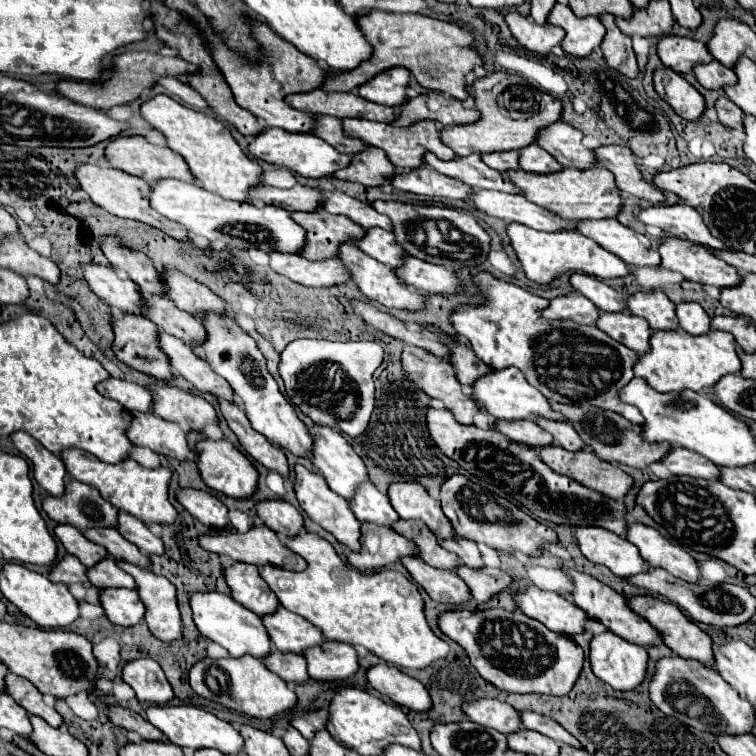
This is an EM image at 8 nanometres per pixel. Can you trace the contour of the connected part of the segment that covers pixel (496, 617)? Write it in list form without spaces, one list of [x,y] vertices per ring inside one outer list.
[[[502,608],[478,612],[446,610],[438,616],[438,628],[466,650],[470,664],[486,682],[504,692],[564,696],[572,690],[584,664],[584,652],[572,638],[548,630],[542,622],[522,612],[508,612]]]

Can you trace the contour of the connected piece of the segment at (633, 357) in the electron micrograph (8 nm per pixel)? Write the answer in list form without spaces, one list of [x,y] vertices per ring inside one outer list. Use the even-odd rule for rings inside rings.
[[[488,272],[478,274],[474,280],[482,290],[484,302],[480,306],[458,308],[452,314],[452,324],[454,324],[458,334],[466,336],[472,342],[474,354],[486,366],[490,366],[494,370],[508,368],[508,366],[520,368],[520,372],[524,372],[526,380],[534,388],[544,392],[544,396],[552,402],[572,404],[572,406],[596,406],[596,408],[602,408],[602,410],[618,412],[620,416],[628,418],[630,422],[644,424],[644,416],[640,414],[640,410],[636,410],[630,404],[624,404],[618,398],[622,384],[628,384],[632,380],[632,366],[640,358],[636,352],[632,352],[624,344],[616,342],[606,332],[598,330],[596,326],[582,326],[582,324],[576,324],[576,322],[570,322],[570,320],[544,320],[542,310],[548,308],[548,300],[544,300],[544,298],[540,298],[540,296],[536,296],[536,294],[532,294],[532,292],[520,288],[520,286],[502,282]]]

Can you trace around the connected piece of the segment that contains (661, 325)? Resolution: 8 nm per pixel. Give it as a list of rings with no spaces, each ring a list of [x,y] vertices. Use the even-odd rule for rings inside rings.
[[[660,290],[636,292],[628,298],[628,310],[650,322],[652,330],[678,330],[676,304]]]

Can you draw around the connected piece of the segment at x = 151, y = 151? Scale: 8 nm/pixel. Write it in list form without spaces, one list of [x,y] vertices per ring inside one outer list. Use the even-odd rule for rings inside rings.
[[[142,136],[114,138],[110,142],[110,164],[114,168],[122,170],[122,172],[128,172],[132,176],[148,180],[148,184],[156,184],[158,180],[164,180],[164,178],[174,178],[174,180],[182,180],[182,182],[194,182],[194,176],[192,176],[192,172],[190,172],[190,168],[186,164],[186,160],[180,154],[176,154],[170,148],[154,146]]]

